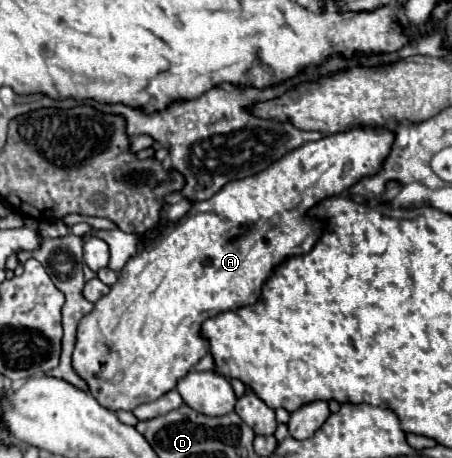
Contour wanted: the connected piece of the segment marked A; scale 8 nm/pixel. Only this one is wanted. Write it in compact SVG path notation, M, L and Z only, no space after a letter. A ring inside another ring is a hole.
M352 127L324 135L318 141L308 141L288 151L252 177L226 183L210 199L194 203L182 219L168 223L154 241L126 263L110 293L100 297L78 325L72 363L96 401L110 411L132 411L140 403L150 403L172 391L178 377L186 375L210 351L208 339L202 335L202 323L222 311L238 311L244 305L254 305L274 267L288 257L308 253L322 235L324 221L310 217L308 211L324 199L344 193L360 179L380 173L394 139L396 133L386 127Z

